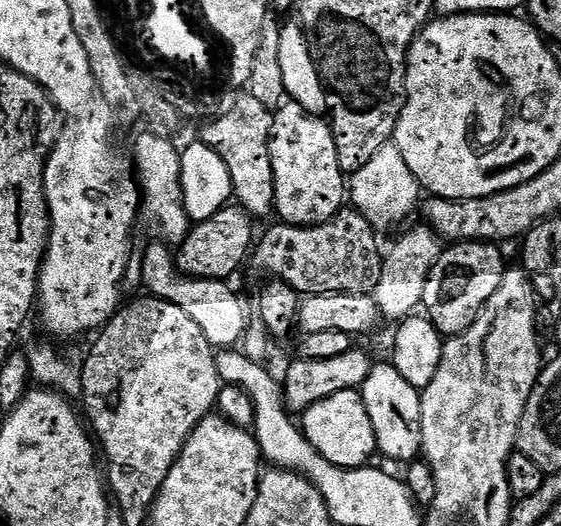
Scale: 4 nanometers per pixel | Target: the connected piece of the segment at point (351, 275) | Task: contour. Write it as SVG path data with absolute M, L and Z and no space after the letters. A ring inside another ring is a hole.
M344 209L339 212L338 215L334 215L327 223L322 223L316 227L288 227L286 225L278 225L279 227L271 227L263 235L263 240L258 240L257 246L253 251L253 263L260 267L263 271L272 271L270 274L276 279L285 281L288 283L294 291L302 293L304 296L308 295L320 295L321 293L333 293L334 291L347 291L351 295L365 295L374 292L377 281L381 281L381 269L383 268L383 256L384 252L379 251L379 243L377 238L377 232L372 227L371 222L360 215L358 211L354 209Z

